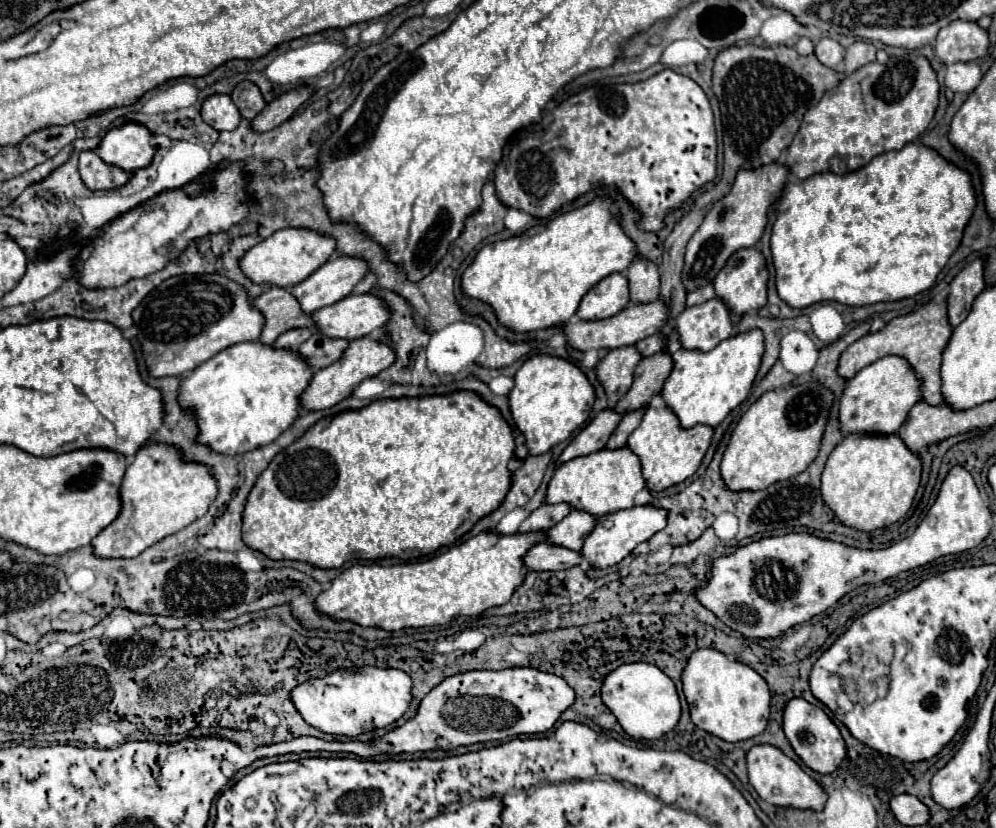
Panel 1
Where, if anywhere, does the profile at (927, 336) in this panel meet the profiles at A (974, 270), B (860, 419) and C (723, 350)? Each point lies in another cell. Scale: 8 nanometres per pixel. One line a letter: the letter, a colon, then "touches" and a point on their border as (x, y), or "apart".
A: touches (947, 314)
B: touches (899, 357)
C: apart

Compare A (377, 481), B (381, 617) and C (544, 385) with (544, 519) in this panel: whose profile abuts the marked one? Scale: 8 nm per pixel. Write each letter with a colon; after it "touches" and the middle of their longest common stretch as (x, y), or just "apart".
A: apart
B: touches (531, 532)
C: apart

